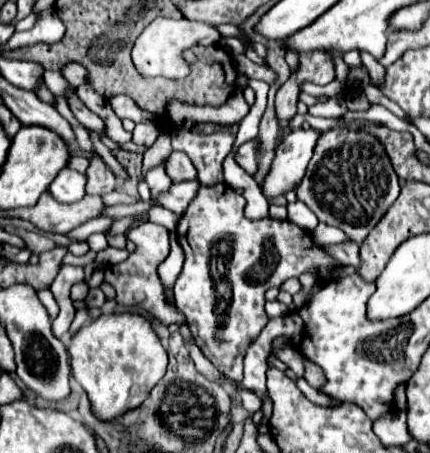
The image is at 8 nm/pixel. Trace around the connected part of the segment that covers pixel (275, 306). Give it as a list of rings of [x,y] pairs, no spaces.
[[[267,301],[267,303],[265,303],[265,313],[267,313],[269,319],[281,317],[281,315],[287,313],[287,307],[285,307],[283,303],[279,303],[279,301]]]

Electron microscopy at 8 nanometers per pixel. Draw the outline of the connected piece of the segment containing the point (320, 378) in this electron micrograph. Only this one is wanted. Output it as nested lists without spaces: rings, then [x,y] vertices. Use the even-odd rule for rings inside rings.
[[[303,357],[303,363],[305,363],[305,381],[315,387],[315,389],[321,389],[321,385],[325,385],[325,373],[321,373],[321,369],[317,369],[317,365],[313,365],[313,361],[309,361],[307,357]]]

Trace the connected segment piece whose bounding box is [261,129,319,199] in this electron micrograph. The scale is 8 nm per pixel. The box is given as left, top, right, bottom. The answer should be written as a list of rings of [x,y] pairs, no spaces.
[[[295,129],[285,135],[281,145],[275,149],[271,169],[261,183],[261,191],[265,197],[273,199],[297,189],[301,177],[305,175],[305,167],[313,155],[317,137],[317,129]]]

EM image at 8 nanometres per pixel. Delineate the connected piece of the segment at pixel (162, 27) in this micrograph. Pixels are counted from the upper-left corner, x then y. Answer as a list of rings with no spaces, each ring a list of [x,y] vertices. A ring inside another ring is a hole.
[[[157,17],[152,21],[137,38],[131,57],[133,63],[137,65],[141,75],[159,75],[159,77],[185,77],[189,73],[189,67],[185,65],[181,53],[193,45],[215,45],[219,43],[221,35],[217,29],[213,29],[207,23],[193,23],[189,19],[167,19],[167,17]]]

